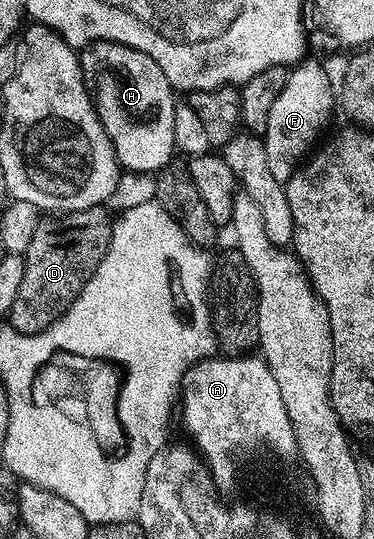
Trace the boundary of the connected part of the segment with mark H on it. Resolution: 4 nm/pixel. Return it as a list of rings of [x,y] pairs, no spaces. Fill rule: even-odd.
[[[94,41],[80,50],[79,56],[85,85],[89,88],[93,106],[103,123],[103,131],[107,131],[111,139],[118,166],[131,173],[160,174],[170,164],[168,161],[172,159],[173,153],[178,152],[175,143],[175,107],[179,101],[173,98],[175,90],[167,75],[163,75],[163,67],[159,67],[151,55],[143,55],[143,51],[135,51],[114,41]]]

